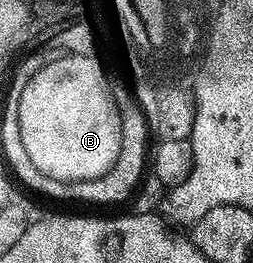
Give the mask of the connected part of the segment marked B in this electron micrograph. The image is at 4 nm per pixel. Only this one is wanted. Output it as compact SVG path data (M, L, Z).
M75 54L64 57L35 71L29 83L19 90L19 136L27 156L31 156L31 164L35 164L39 172L60 182L86 182L103 177L115 164L121 147L121 114L112 98L103 66L94 57L80 58Z

